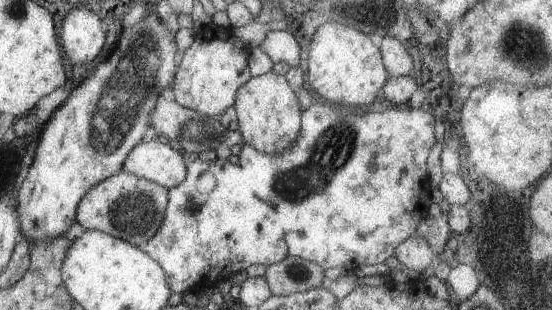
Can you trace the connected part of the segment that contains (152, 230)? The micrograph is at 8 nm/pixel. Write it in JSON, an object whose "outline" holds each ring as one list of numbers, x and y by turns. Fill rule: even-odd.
{"outline":[[122,170,95,185,80,201,76,222,142,248,158,232,169,204,169,189]]}

